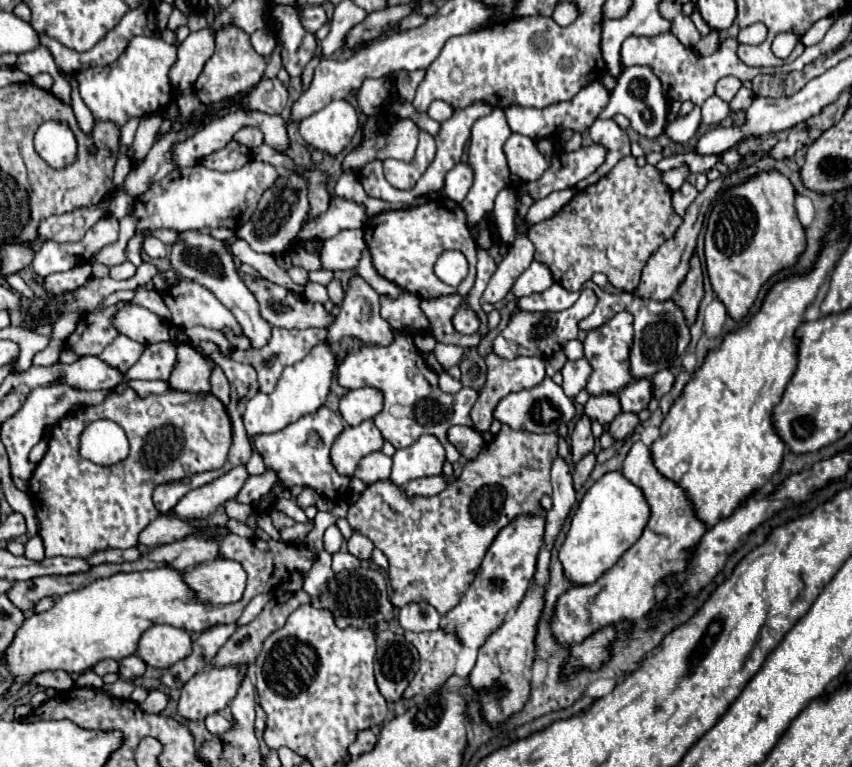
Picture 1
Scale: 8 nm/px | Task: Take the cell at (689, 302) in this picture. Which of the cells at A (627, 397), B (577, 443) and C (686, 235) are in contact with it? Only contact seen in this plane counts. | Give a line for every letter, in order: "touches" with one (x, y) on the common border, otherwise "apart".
A: apart
B: apart
C: touches (685, 276)

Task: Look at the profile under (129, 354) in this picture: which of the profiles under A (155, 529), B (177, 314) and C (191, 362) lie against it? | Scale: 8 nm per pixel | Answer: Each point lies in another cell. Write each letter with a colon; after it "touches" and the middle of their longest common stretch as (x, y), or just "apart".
A: apart
B: apart
C: apart

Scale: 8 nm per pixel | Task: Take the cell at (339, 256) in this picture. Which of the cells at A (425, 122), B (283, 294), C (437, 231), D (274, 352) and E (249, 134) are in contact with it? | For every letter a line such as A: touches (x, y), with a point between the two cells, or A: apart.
A: apart
B: apart
C: touches (363, 238)
D: apart
E: apart

